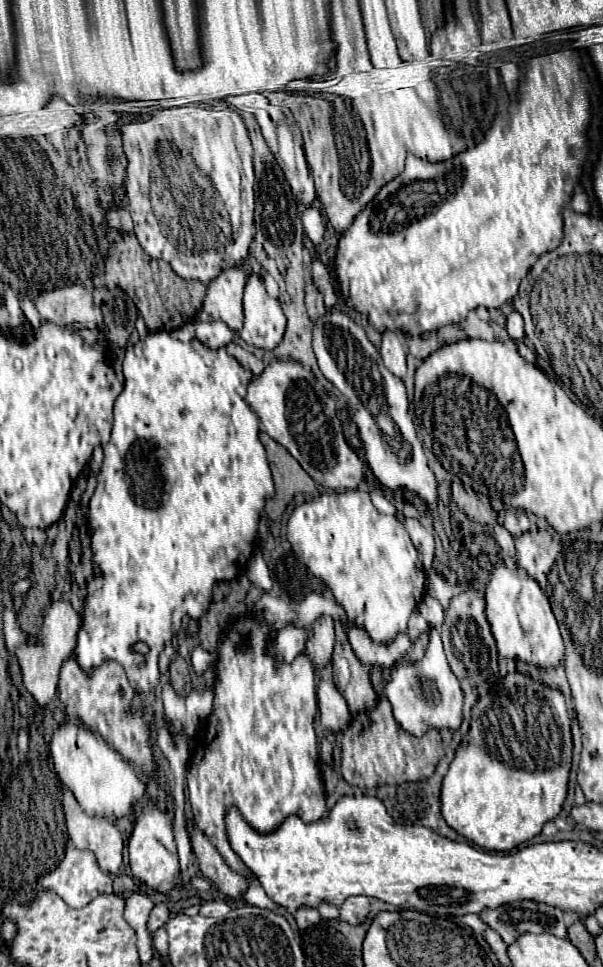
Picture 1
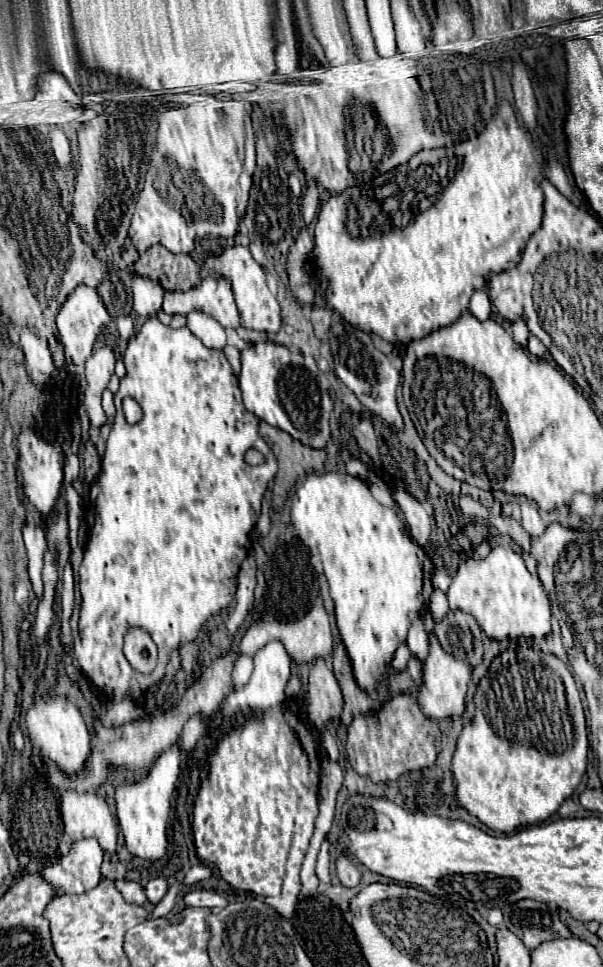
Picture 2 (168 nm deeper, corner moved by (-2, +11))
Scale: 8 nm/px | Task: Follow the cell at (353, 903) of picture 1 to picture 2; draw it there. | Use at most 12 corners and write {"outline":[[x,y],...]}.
{"outline":[[347,854],[337,858],[337,876],[345,888],[359,886],[361,866]]}

